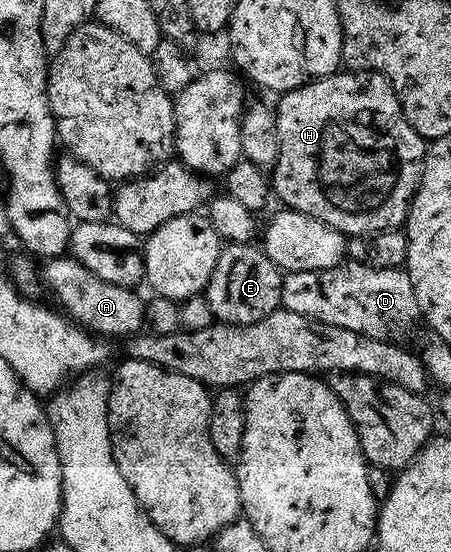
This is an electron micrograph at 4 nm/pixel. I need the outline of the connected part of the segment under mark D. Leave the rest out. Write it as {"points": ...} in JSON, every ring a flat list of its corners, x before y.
{"points":[[344,259,333,268,313,272,288,271,283,277,282,307,309,316,321,323,334,324,371,339,399,340,422,314,417,307,413,284,404,267,370,268,360,261]]}

